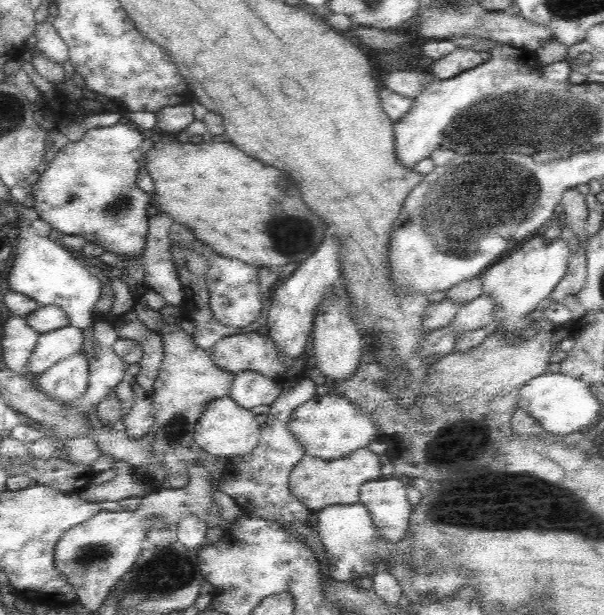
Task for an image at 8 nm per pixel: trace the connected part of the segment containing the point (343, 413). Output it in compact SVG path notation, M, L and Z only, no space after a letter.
M316 392L312 397L293 410L288 424L289 433L304 448L305 455L330 461L341 458L355 449L367 447L376 440L377 430L372 418L360 412L345 397Z

